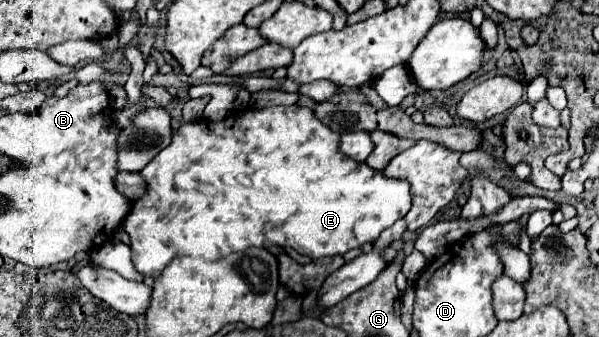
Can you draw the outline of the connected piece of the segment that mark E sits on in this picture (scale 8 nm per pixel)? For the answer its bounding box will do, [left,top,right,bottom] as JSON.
[125,106,411,278]

